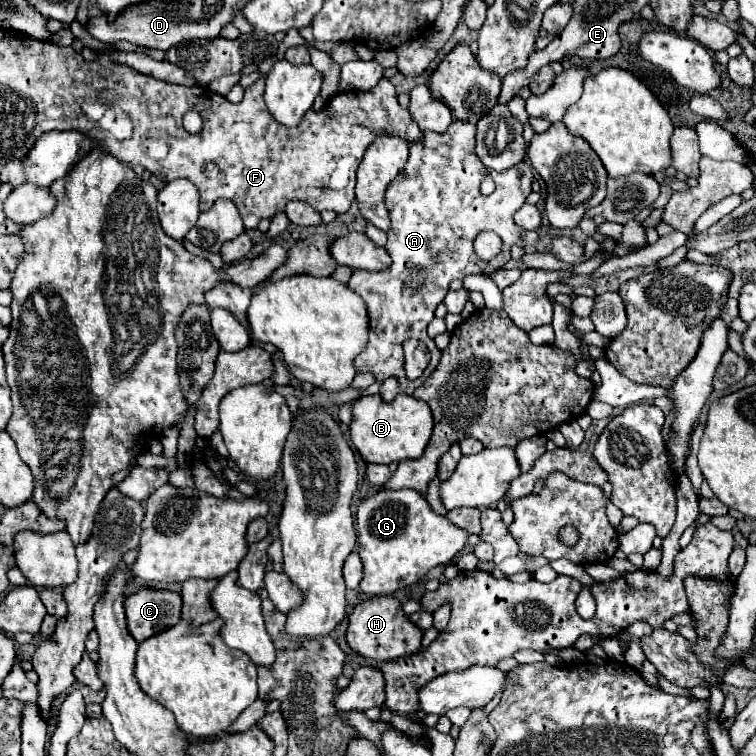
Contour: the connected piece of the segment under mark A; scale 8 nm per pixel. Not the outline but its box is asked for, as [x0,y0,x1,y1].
[348,121,538,395]

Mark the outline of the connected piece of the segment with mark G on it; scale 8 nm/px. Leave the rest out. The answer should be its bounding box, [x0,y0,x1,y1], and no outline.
[356,489,470,595]

